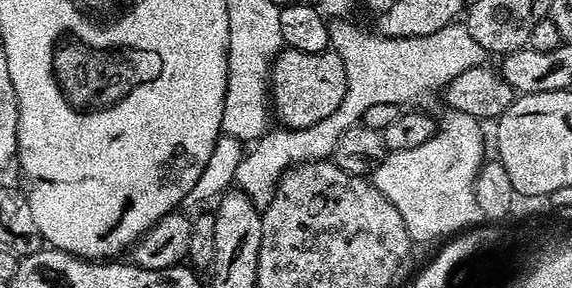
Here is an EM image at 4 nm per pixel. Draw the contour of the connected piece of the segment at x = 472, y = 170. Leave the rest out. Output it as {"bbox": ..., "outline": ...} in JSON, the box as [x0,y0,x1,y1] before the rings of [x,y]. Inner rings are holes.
{"bbox":[371,109,486,244],"outline":[[[450,109],[445,119],[440,119],[439,129],[427,144],[419,144],[419,148],[411,148],[394,154],[386,153],[385,159],[377,165],[371,175],[371,181],[391,204],[395,204],[395,212],[403,216],[403,224],[407,224],[407,232],[414,243],[421,244],[428,238],[444,239],[446,236],[460,234],[482,221],[481,209],[475,200],[477,174],[481,171],[482,162],[486,161],[485,134],[481,131],[482,123],[471,115]]]}

